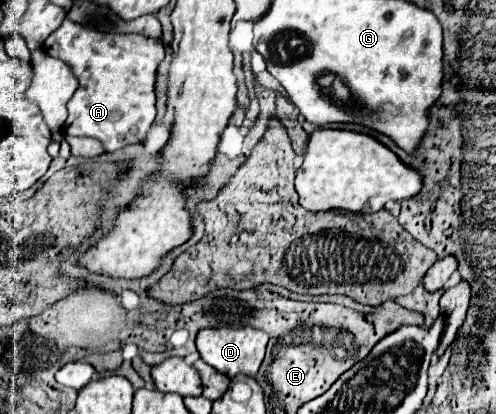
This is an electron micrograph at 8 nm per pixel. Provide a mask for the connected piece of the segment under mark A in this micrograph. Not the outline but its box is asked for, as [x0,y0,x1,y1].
[44,20,166,152]

